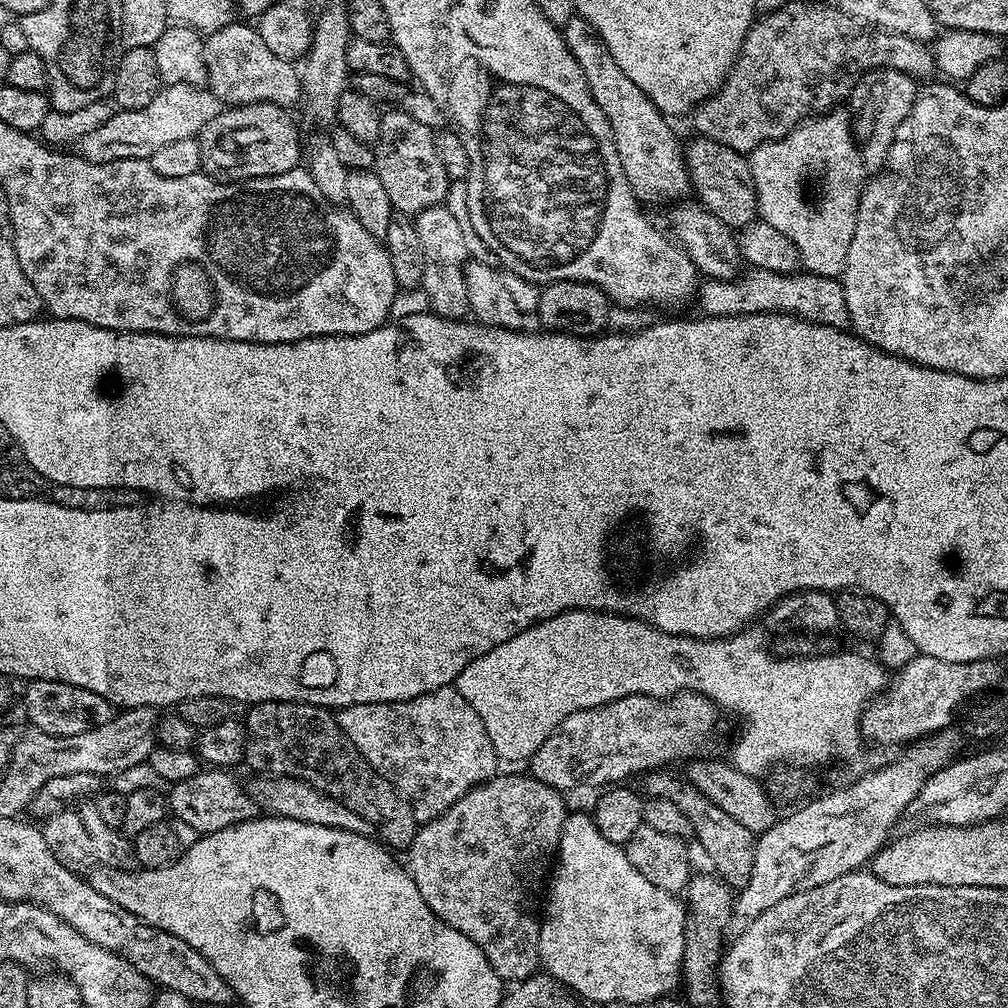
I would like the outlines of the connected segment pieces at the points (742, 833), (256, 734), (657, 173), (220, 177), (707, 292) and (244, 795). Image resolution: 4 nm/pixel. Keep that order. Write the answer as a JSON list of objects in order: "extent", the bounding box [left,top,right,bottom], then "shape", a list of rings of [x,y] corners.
[{"extent":[643,770,757,890],"shape":[[[672,770],[649,771],[643,777],[643,780],[645,779],[643,791],[645,793],[648,791],[647,795],[651,799],[674,802],[674,806],[678,806],[678,810],[682,810],[682,814],[690,818],[692,836],[700,843],[701,850],[708,855],[708,860],[712,863],[711,871],[729,888],[733,890],[744,888],[750,878],[750,870],[754,866],[757,833],[746,830],[746,826],[740,825],[735,818],[730,818],[726,810],[714,806],[714,802],[710,802],[710,798],[706,798],[706,794],[698,790],[698,786],[688,781],[687,775],[680,773],[679,776],[676,772],[668,771]]]},{"extent":[242,702,418,850],"shape":[[[262,702],[253,704],[247,709],[248,717],[243,717],[242,723],[246,734],[246,750],[243,763],[249,764],[256,774],[271,774],[274,776],[289,776],[310,782],[319,792],[330,794],[330,798],[338,798],[342,806],[354,810],[354,814],[362,814],[366,822],[374,829],[375,835],[389,849],[406,850],[412,845],[412,839],[418,827],[418,821],[412,805],[397,792],[396,787],[382,774],[378,774],[358,754],[358,750],[346,738],[346,734],[336,725],[333,713],[327,708],[320,708],[317,704],[297,704],[296,702]]]},{"extent":[562,15,690,205],"shape":[[[572,15],[570,22],[562,25],[562,31],[570,54],[574,54],[578,66],[582,66],[586,86],[594,102],[598,102],[598,110],[602,110],[602,114],[606,114],[606,122],[610,122],[622,170],[637,200],[645,205],[671,205],[687,197],[690,181],[686,152],[682,147],[682,140],[680,144],[664,113],[657,110],[654,102],[650,102],[650,98],[642,94],[642,90],[638,90],[638,86],[634,86],[634,82],[630,82],[626,74],[622,74],[622,69],[618,62],[614,62],[606,42],[602,42],[598,30],[594,30],[594,26],[586,22],[586,18]]]},{"extent":[199,104,301,182],"shape":[[[242,104],[225,107],[199,134],[202,162],[206,176],[221,182],[239,182],[286,174],[301,167],[300,132],[292,121],[293,113],[276,104]]]},{"extent":[697,269,850,329],"shape":[[[747,269],[740,280],[705,279],[697,289],[699,302],[705,315],[714,317],[740,316],[742,313],[789,312],[816,324],[845,329],[850,322],[849,308],[843,283],[833,276],[814,275],[809,272],[790,274],[764,269]]]},{"extent":[167,770,258,834],"shape":[[[197,770],[190,778],[177,780],[167,789],[168,812],[176,815],[196,834],[217,832],[226,826],[252,820],[258,815],[256,803],[250,798],[247,787],[232,777],[228,770]]]}]

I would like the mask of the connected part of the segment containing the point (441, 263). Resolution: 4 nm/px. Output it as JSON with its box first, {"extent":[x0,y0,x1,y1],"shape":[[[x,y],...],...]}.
{"extent":[414,204,470,320],"shape":[[[435,204],[433,208],[422,210],[414,216],[418,238],[422,242],[422,258],[424,259],[422,287],[428,296],[428,307],[437,316],[447,320],[462,320],[469,315],[464,265],[470,259],[470,253],[468,253],[470,236],[461,217],[459,220],[455,214],[457,213],[451,207]]]}

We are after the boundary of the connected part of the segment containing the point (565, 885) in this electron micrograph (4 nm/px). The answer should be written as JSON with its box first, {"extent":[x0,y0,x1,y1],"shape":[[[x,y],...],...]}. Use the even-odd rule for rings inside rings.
{"extent":[540,811,685,1004],"shape":[[[573,811],[564,824],[558,859],[555,861],[554,871],[546,888],[546,911],[540,921],[540,962],[543,971],[560,981],[577,997],[585,996],[596,1004],[626,1004],[628,1002],[648,1004],[655,996],[666,995],[675,988],[676,983],[678,985],[681,983],[684,962],[684,909],[685,905],[679,895],[660,890],[658,886],[646,882],[646,878],[642,878],[642,874],[638,874],[634,866],[630,866],[630,858],[626,858],[623,847],[605,838],[589,813],[587,816],[584,812]]]}

